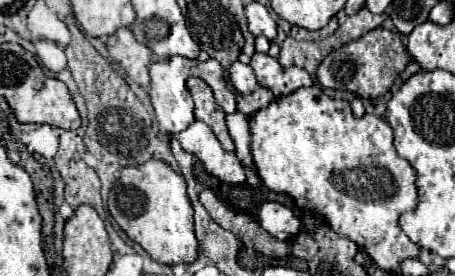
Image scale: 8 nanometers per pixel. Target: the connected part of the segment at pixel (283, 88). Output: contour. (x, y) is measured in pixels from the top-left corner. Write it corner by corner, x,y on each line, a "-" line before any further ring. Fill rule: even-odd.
255,53
249,63
257,75
261,87
273,91
275,97
289,95
299,87
313,85
311,75
301,67
283,67
277,59
269,57
267,53

